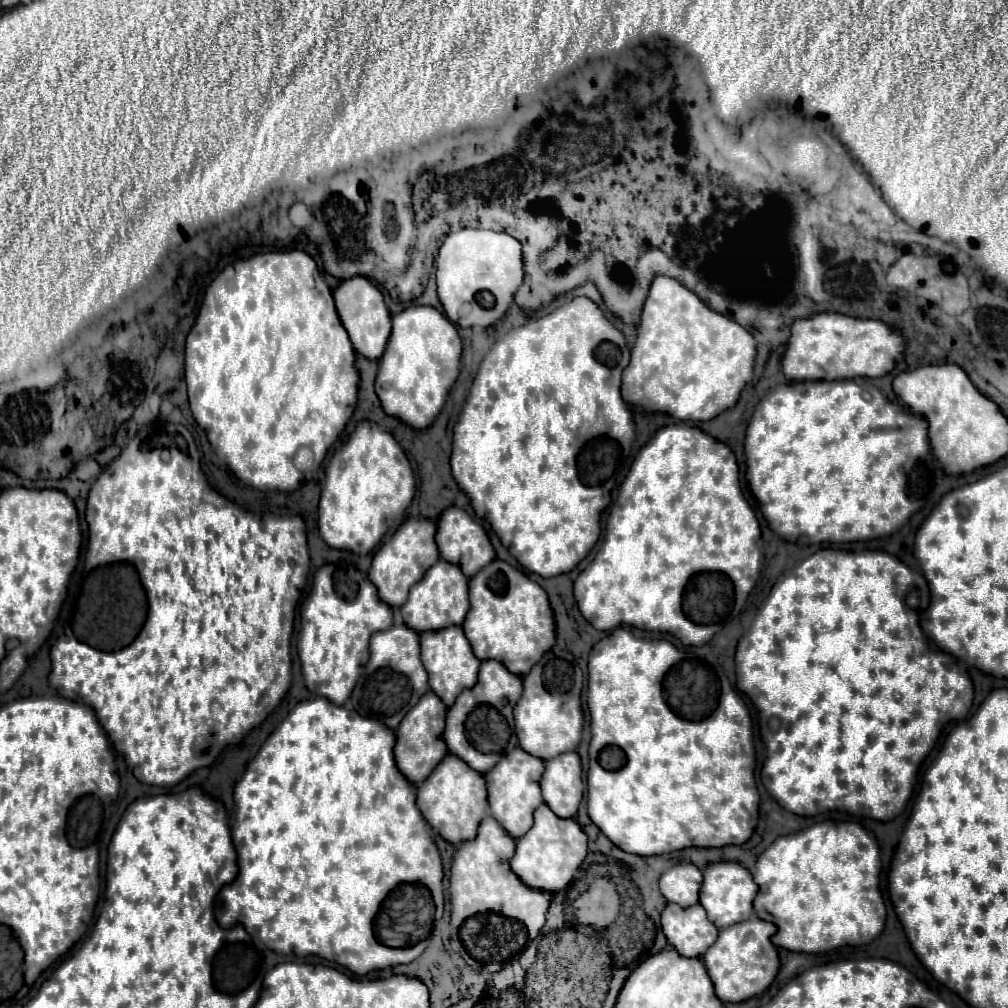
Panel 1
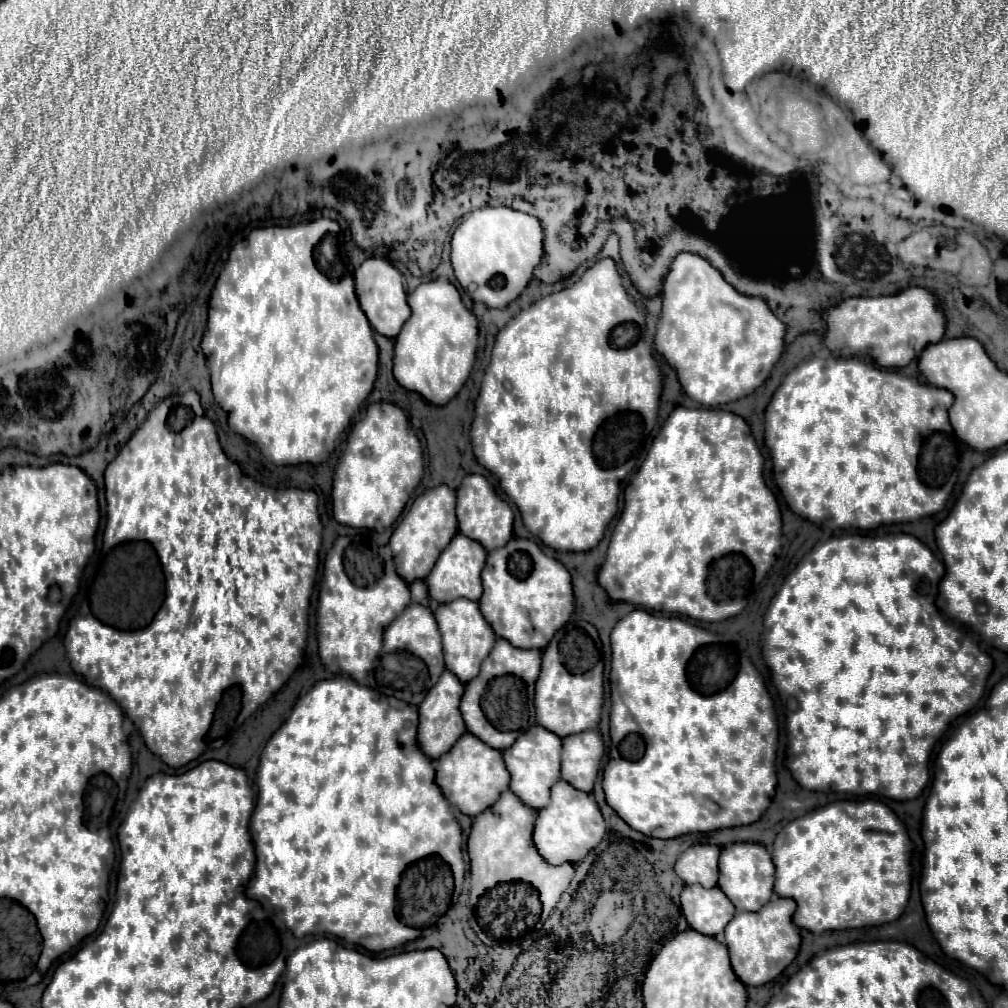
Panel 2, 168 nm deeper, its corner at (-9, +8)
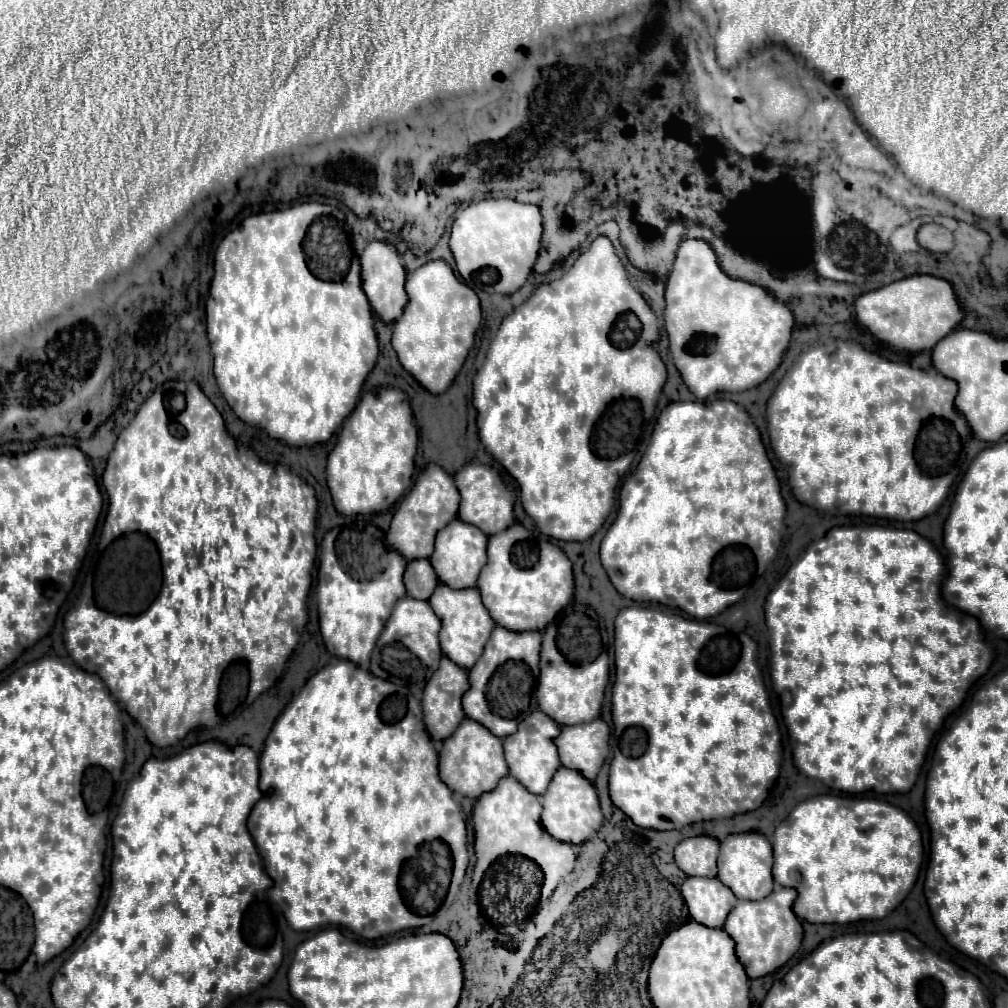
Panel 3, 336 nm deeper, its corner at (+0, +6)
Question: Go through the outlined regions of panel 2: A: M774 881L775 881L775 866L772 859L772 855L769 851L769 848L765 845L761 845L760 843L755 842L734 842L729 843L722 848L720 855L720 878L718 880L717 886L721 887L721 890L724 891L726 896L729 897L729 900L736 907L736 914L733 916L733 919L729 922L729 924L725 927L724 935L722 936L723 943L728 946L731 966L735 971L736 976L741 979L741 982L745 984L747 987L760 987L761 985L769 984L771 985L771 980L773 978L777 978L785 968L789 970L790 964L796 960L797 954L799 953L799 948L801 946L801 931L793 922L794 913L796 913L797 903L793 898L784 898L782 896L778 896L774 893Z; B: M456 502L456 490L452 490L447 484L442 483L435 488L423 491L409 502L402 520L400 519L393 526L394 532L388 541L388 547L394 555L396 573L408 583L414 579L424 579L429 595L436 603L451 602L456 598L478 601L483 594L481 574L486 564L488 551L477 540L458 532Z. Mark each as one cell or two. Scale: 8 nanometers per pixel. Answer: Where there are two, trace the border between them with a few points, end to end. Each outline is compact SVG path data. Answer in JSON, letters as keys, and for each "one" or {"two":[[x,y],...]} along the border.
{"A":{"two":[[774,893],[756,910],[736,911]]},"B":{"two":[[457,531],[440,552],[428,574],[423,578]]}}

